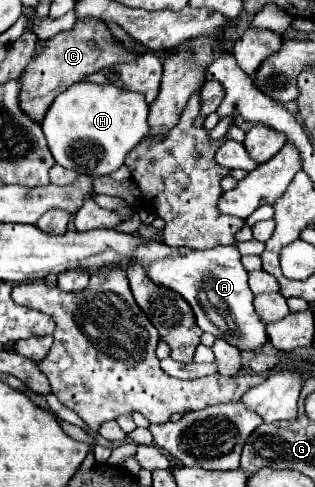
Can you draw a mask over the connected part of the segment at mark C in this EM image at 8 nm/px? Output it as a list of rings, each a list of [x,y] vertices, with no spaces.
[[[78,20],[72,30],[60,32],[60,34],[48,38],[44,42],[44,52],[40,52],[40,56],[36,56],[20,74],[20,78],[18,78],[18,82],[20,82],[20,108],[24,108],[24,112],[28,112],[28,116],[32,116],[32,120],[42,122],[42,118],[46,116],[54,98],[60,92],[64,92],[68,86],[84,80],[86,76],[90,76],[106,66],[128,62],[134,58],[136,56],[124,52],[122,46],[118,48],[118,44],[112,38],[112,32],[108,30],[108,26],[104,22]]]

